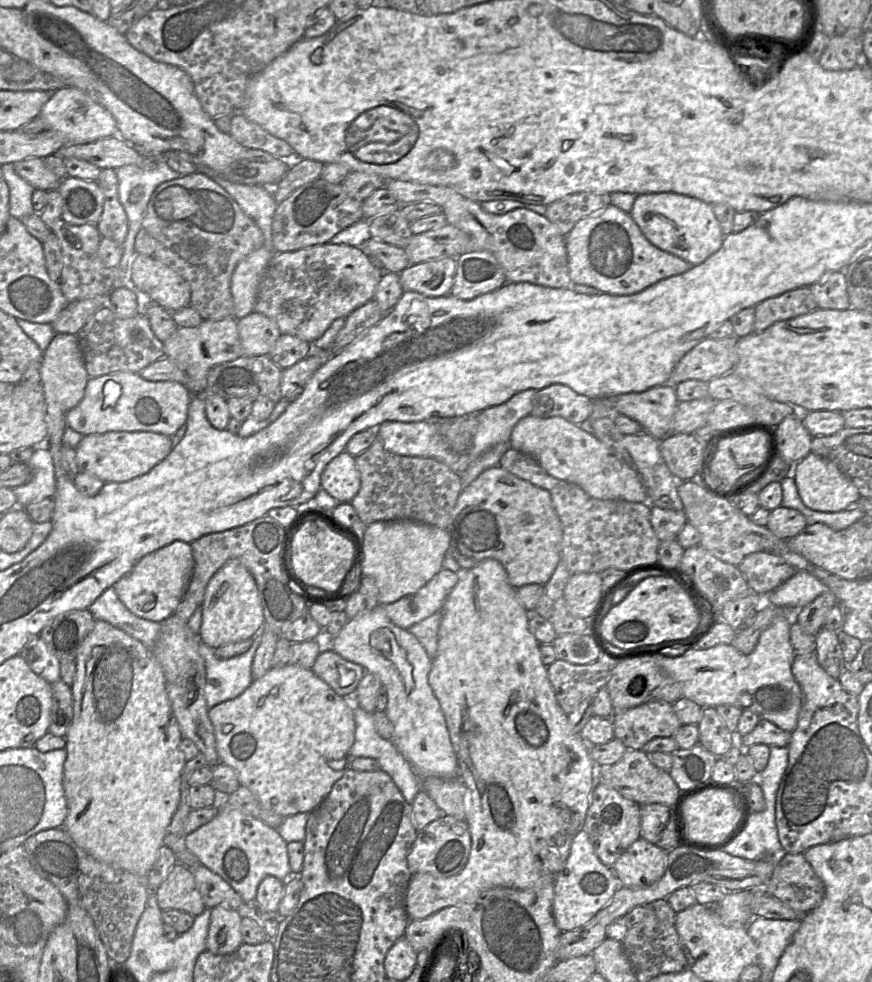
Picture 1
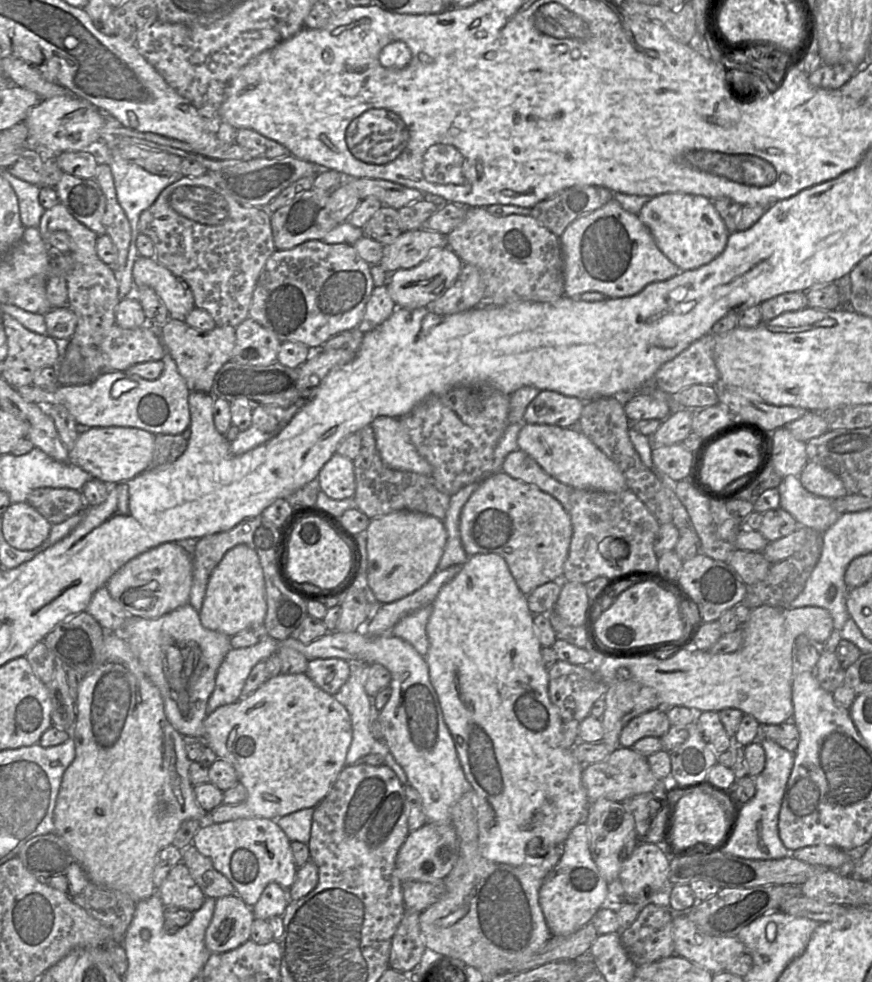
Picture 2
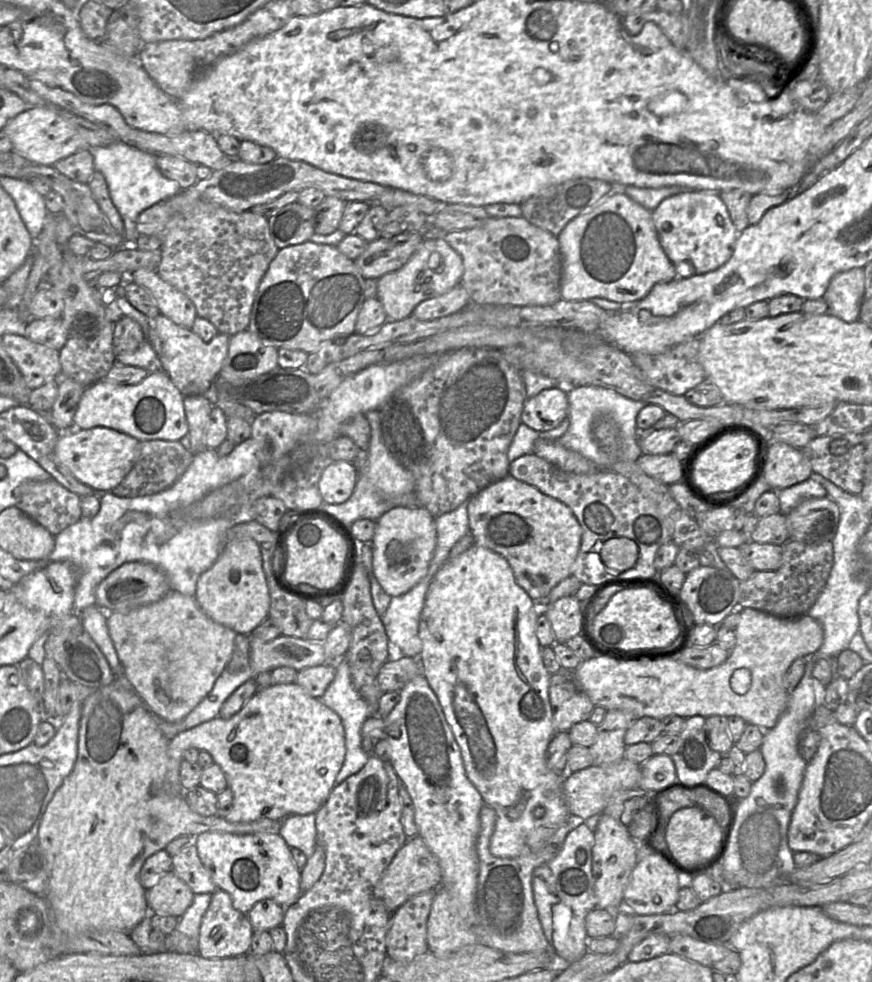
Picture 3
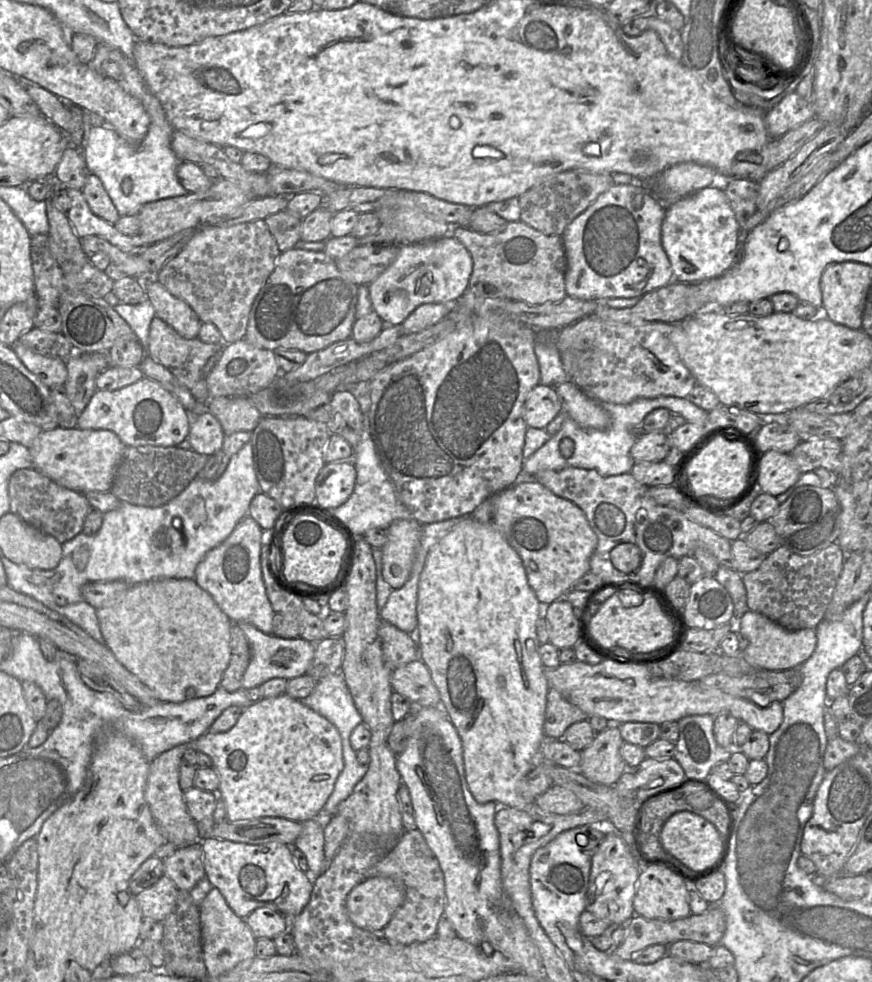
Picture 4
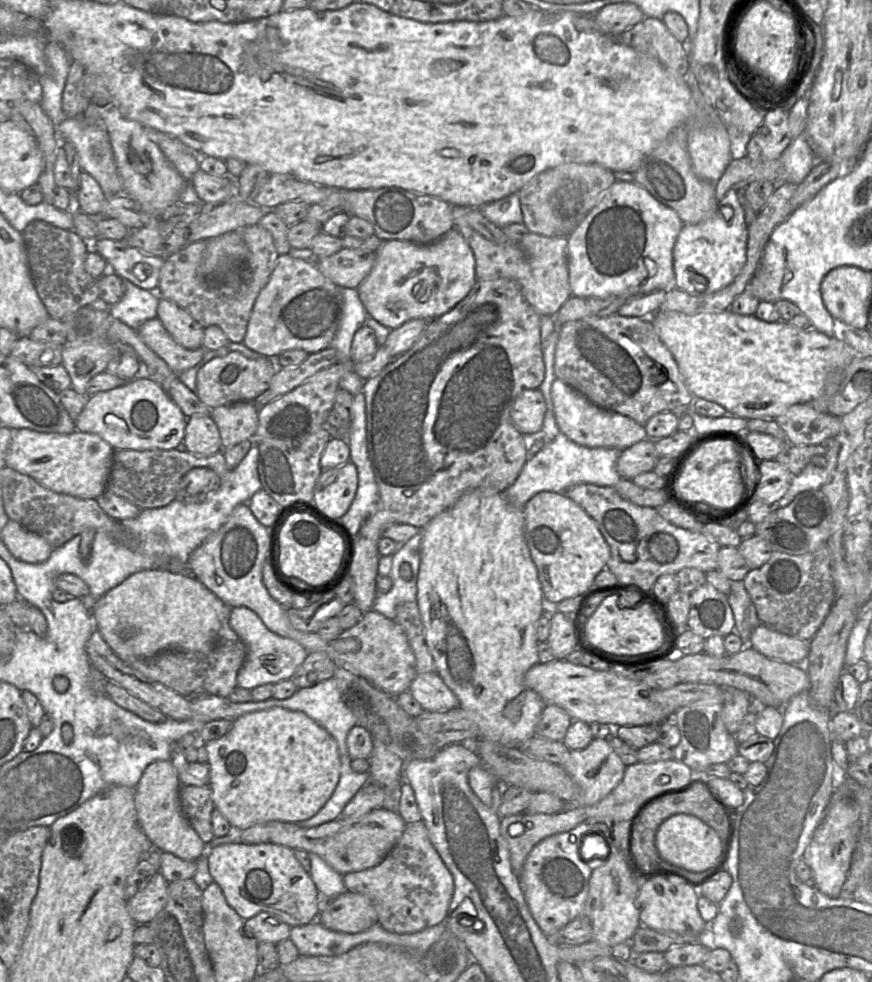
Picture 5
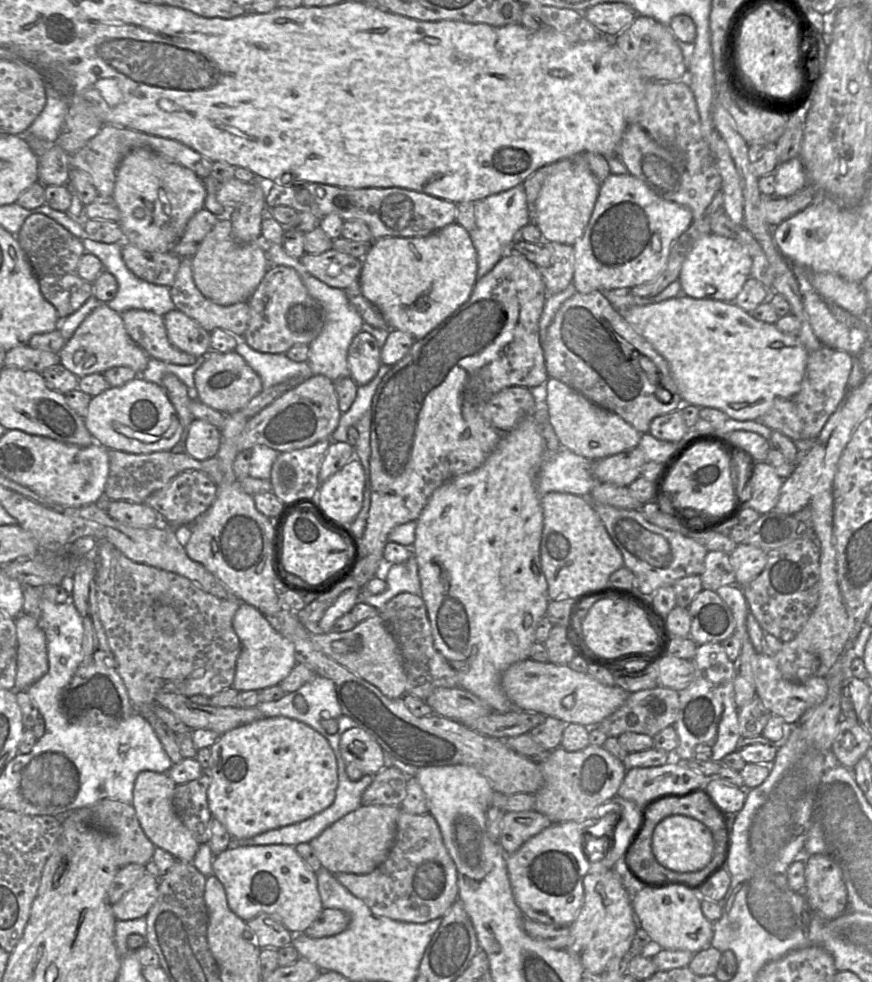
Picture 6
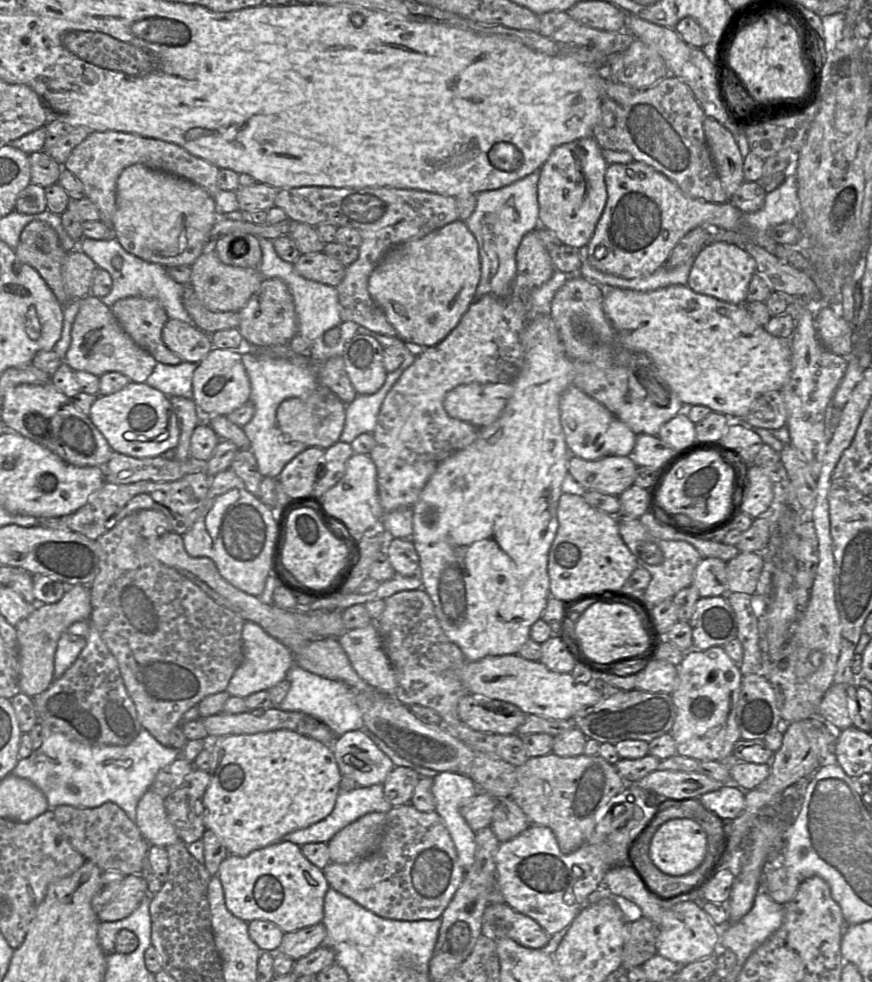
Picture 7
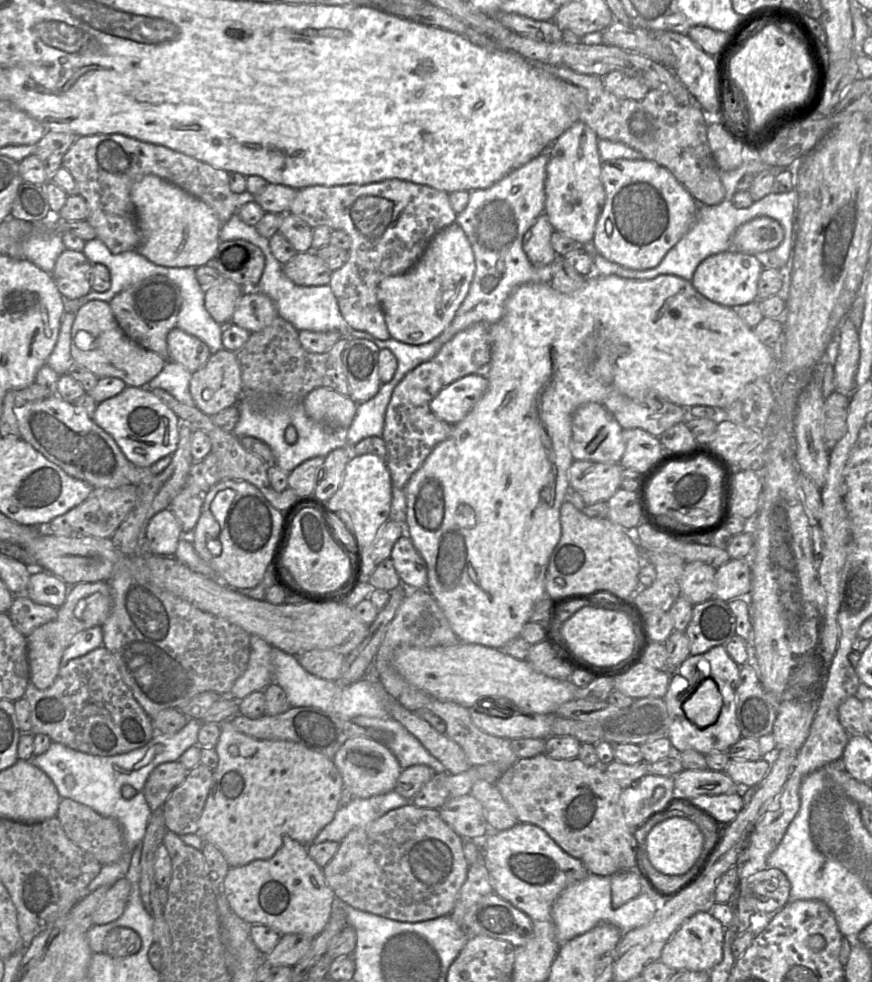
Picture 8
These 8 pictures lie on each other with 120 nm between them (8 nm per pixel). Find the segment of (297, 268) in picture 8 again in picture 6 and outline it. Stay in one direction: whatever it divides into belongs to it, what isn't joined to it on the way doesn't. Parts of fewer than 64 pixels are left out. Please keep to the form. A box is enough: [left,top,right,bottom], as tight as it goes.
[298,248,362,290]

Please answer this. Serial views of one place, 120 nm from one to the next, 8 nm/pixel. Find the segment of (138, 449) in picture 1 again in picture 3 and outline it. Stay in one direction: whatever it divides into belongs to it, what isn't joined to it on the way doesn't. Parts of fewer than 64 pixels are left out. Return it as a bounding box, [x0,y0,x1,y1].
[55,428,138,493]

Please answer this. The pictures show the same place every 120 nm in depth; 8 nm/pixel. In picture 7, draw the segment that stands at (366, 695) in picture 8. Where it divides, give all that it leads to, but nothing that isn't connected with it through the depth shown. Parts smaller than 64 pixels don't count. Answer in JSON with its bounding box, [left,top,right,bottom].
[273,664,364,737]

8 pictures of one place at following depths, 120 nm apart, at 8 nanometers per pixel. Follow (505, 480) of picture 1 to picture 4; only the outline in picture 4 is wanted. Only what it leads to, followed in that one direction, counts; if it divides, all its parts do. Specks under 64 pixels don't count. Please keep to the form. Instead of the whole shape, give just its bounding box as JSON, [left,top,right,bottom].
[493,482,597,604]

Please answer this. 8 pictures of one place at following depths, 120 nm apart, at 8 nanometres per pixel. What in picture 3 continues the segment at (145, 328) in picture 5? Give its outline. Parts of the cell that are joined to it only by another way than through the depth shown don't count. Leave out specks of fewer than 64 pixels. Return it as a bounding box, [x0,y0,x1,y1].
[153,314,231,396]

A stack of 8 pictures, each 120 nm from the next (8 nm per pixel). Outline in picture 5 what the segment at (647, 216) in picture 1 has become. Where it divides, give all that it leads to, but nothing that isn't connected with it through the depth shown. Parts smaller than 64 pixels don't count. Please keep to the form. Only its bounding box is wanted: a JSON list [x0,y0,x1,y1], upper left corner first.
[673,189,748,295]

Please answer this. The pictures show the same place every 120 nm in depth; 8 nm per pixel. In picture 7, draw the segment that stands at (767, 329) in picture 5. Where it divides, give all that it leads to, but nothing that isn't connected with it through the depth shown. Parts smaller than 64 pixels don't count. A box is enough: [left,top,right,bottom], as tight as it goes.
[603,285,791,417]

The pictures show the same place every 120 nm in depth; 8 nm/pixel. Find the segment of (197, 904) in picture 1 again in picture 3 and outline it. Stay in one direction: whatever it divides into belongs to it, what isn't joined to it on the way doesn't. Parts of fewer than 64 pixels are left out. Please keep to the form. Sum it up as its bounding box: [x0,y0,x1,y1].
[146,870,194,917]

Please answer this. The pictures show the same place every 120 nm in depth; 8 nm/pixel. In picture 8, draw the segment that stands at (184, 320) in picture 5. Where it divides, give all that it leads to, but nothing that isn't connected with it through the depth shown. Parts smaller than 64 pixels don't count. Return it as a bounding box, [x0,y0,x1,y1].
[166,327,211,373]

